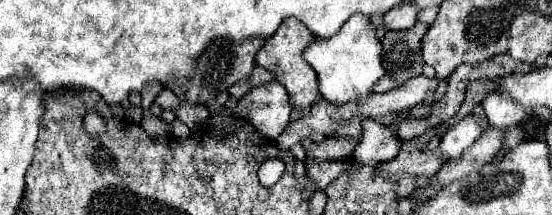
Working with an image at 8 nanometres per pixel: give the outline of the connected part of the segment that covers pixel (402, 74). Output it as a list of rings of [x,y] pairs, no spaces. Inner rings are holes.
[[[421,25],[421,29],[411,31],[391,31],[387,33],[383,43],[383,61],[385,69],[391,77],[397,79],[399,85],[423,73],[423,59],[421,59],[421,37],[425,35],[429,25]]]

